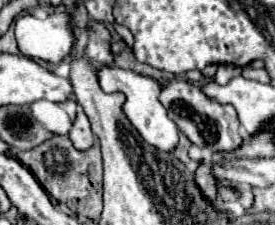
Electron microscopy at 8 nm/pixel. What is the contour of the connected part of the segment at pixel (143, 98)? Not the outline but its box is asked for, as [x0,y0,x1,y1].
[98,66,178,152]

